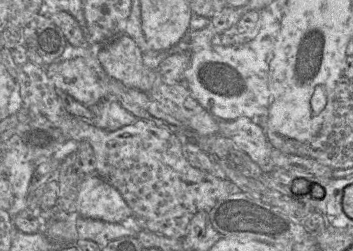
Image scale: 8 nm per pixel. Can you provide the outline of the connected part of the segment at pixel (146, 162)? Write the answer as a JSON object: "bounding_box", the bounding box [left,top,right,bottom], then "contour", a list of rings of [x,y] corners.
{"bounding_box":[16,61,238,220],"contour":[[[28,61],[18,66],[16,82],[19,86],[22,105],[25,105],[34,115],[45,116],[61,129],[67,140],[85,141],[92,146],[96,174],[120,192],[135,217],[146,220],[167,220],[179,217],[191,219],[197,212],[210,211],[219,200],[238,190],[236,185],[221,173],[209,173],[191,166],[183,154],[183,139],[151,121],[137,119],[134,123],[116,131],[107,131],[71,115],[65,109],[45,68]]]}

